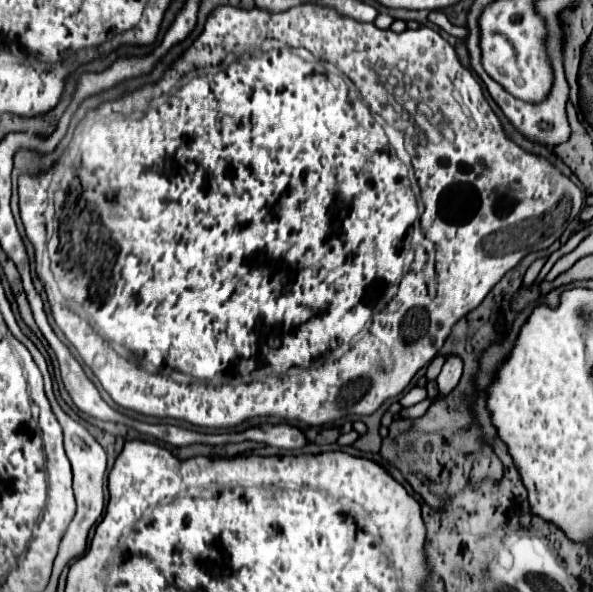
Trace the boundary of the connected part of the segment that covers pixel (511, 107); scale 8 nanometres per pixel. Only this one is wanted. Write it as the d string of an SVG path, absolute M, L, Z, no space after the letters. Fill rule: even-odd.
M470 53L470 65L472 65L472 71L480 75L480 79L484 81L484 85L488 87L492 99L500 105L500 109L504 111L504 115L514 123L514 127L524 133L528 139L534 139L534 141L540 141L540 143L546 143L550 147L558 145L558 143L564 143L568 137L570 137L570 127L568 127L568 119L566 119L566 101L568 101L568 93L548 93L546 101L540 101L538 105L530 105L528 101L522 101L510 93L506 93L506 89L502 89L502 85L494 83L494 79L482 69L480 61L476 61L476 55Z

